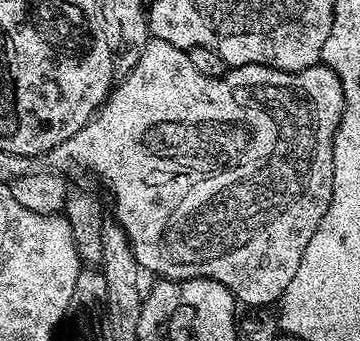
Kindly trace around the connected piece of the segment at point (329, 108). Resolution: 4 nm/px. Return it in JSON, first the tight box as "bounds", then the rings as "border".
{"bounds":[43,37,344,307],"border":[[[153,37],[143,47],[139,63],[135,63],[133,70],[116,82],[115,88],[105,104],[97,110],[93,120],[88,121],[75,135],[71,135],[71,139],[64,141],[58,149],[44,154],[43,161],[49,167],[56,166],[53,165],[56,161],[61,165],[68,161],[82,161],[91,172],[105,177],[113,192],[113,209],[117,212],[114,213],[115,219],[123,227],[135,251],[135,259],[146,274],[158,273],[158,278],[170,281],[186,281],[192,277],[215,279],[215,283],[223,283],[223,287],[232,291],[242,306],[269,307],[272,301],[273,304],[280,302],[281,296],[287,291],[295,271],[299,271],[303,251],[307,251],[307,243],[311,243],[311,235],[315,235],[315,227],[323,223],[323,215],[327,215],[327,207],[331,207],[333,136],[337,133],[337,124],[341,121],[344,106],[341,81],[335,71],[328,69],[324,63],[294,73],[273,69],[269,65],[238,65],[221,77],[208,77],[195,71],[186,50]]]}

